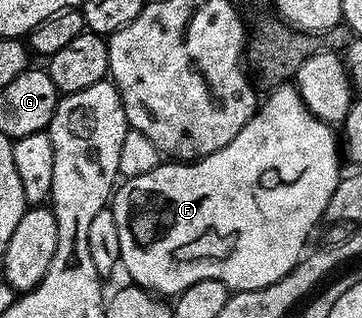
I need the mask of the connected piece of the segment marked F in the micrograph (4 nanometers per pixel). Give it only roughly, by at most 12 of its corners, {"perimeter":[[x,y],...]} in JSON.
{"perimeter":[[273,87],[214,154],[113,191],[120,264],[175,298],[285,278],[340,181]]}

